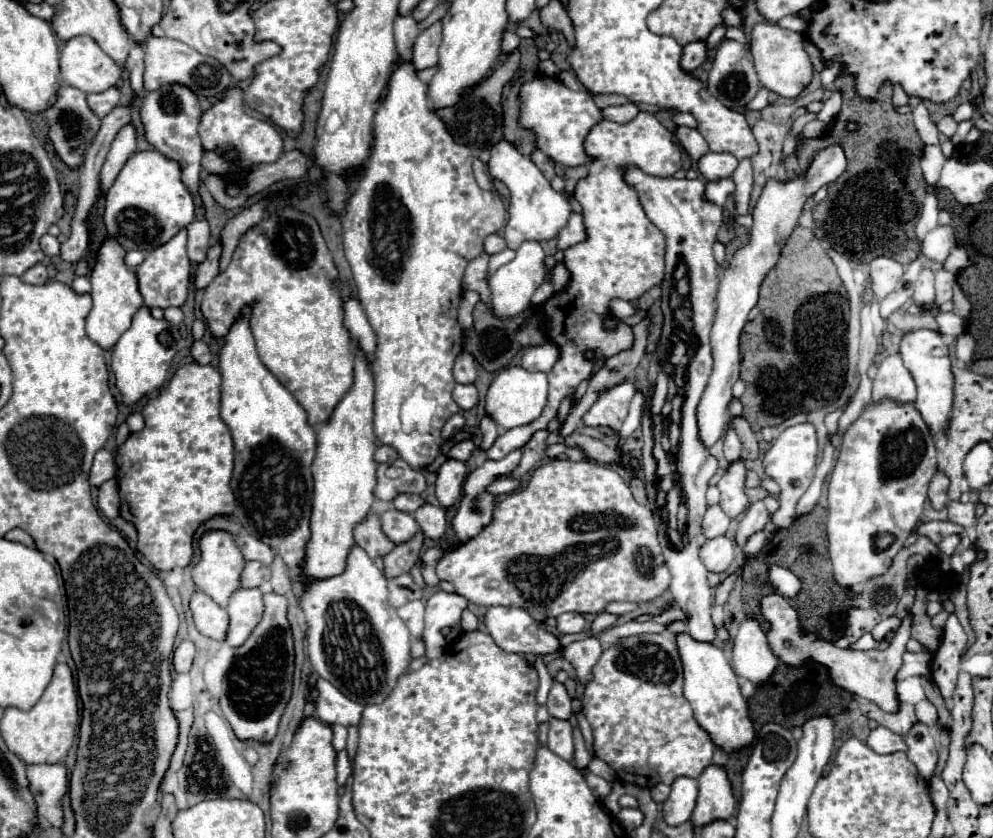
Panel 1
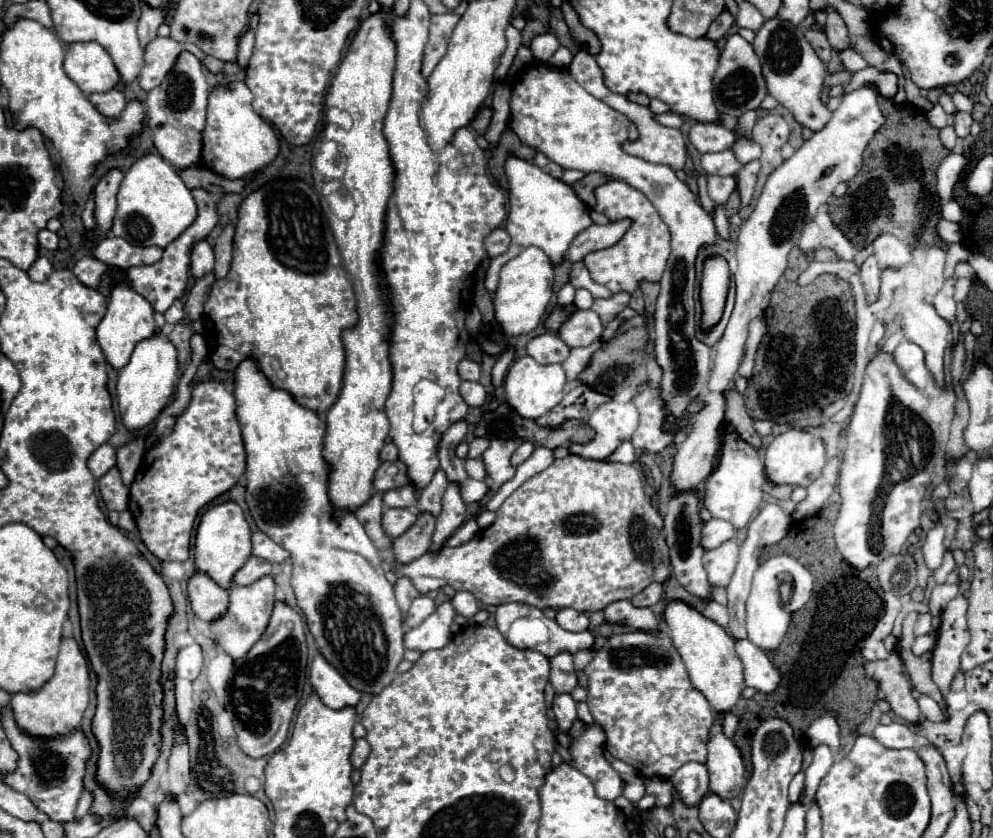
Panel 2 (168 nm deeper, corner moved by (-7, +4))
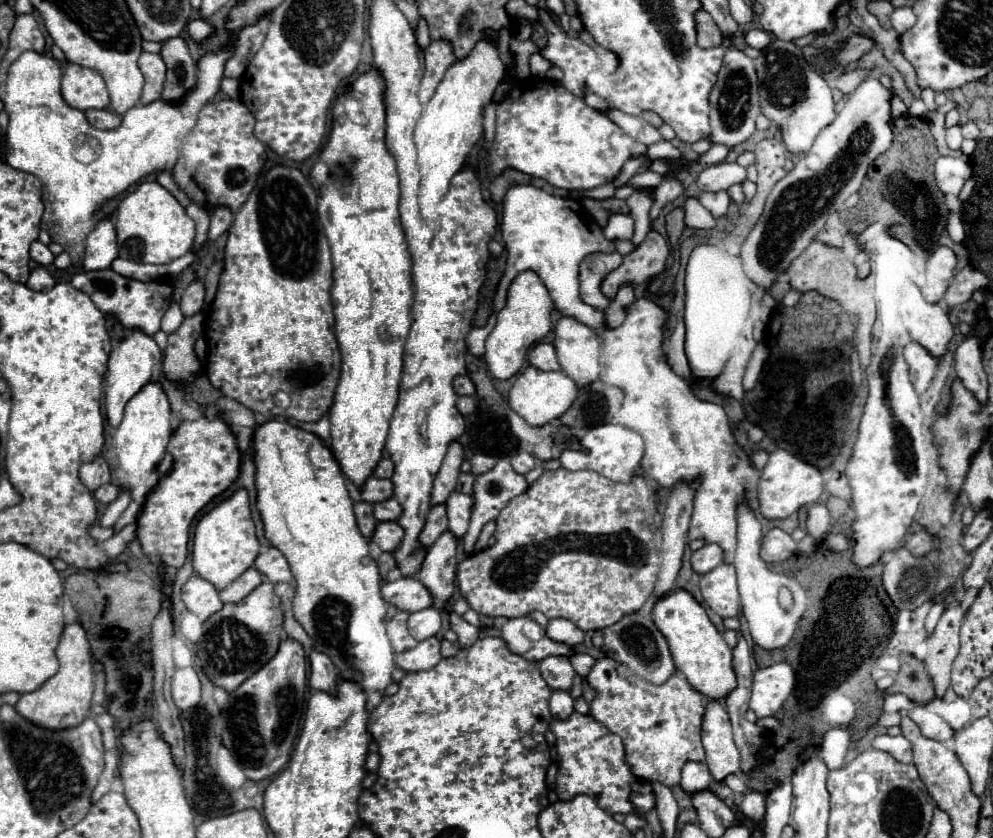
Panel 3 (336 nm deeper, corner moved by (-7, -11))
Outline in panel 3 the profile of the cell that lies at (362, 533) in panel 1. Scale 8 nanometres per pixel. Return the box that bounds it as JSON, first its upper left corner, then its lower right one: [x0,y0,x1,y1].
[353,502,375,540]

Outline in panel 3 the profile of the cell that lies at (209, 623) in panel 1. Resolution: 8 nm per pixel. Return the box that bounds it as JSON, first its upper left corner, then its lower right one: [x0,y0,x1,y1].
[181,574,223,622]

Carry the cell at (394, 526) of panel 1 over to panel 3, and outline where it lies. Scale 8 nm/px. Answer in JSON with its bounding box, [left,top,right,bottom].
[371,522,403,552]

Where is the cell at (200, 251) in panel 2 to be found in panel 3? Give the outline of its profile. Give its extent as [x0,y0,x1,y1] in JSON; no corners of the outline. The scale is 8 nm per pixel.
[179,280,205,316]

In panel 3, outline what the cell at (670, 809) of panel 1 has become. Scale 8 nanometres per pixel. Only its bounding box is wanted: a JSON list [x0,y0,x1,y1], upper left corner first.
[681,762,713,794]

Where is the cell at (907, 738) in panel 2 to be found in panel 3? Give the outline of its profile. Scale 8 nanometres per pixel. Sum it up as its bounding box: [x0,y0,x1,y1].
[873,734,911,764]

